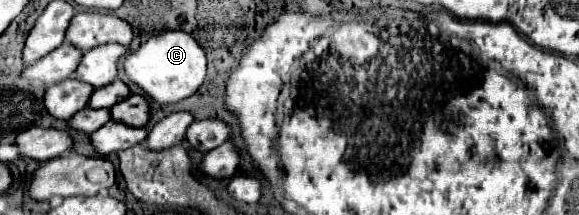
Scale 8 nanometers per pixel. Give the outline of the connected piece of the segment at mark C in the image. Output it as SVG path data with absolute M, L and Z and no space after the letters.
M165 31L161 35L149 37L137 51L125 55L123 67L129 81L139 85L149 99L165 105L177 103L193 95L201 87L207 73L207 59L203 49L195 43L189 33Z

